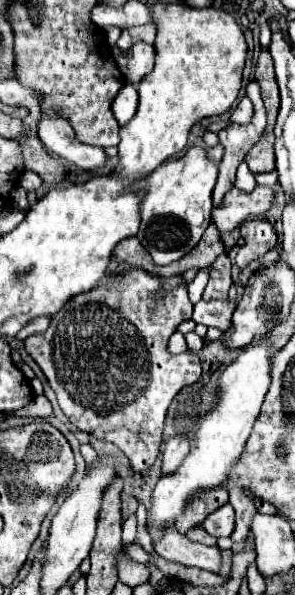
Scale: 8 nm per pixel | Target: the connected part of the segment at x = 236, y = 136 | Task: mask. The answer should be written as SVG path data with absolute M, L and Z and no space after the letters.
M250 81L246 87L246 95L254 106L252 121L246 125L231 123L218 133L220 145L224 147L224 157L218 169L218 181L214 187L214 205L224 197L228 189L234 187L234 177L240 164L250 149L260 140L266 127L266 111L262 97L260 97L260 87L256 81Z

